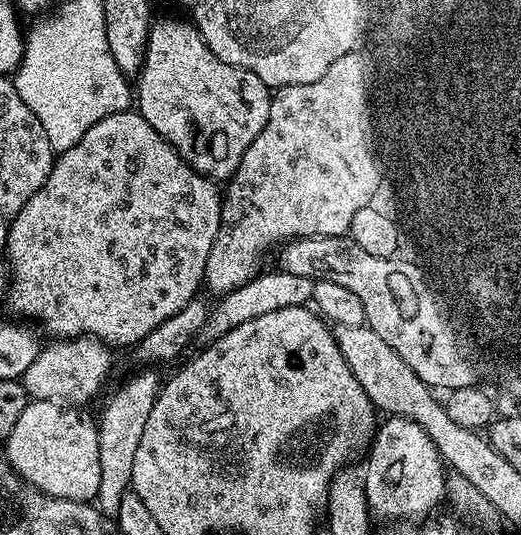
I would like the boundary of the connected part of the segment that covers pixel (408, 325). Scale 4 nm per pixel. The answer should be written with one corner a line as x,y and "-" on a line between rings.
350,236
341,237
301,237
293,241
288,241
278,250
278,268
291,279
299,277
311,277
315,281
332,281
341,283
341,287
346,287
348,291
353,291
361,299
361,307
365,307
365,319
367,328
377,331
409,367
413,367
413,375
421,379
426,385
435,390
438,385
467,385
471,381
471,369
459,361
459,353
451,349
451,324
452,318
447,318
443,314
443,309
439,306
439,301
435,298
435,293
418,277
415,273
402,273
395,269
392,273
387,273
388,258
369,255
369,251
361,251
357,243
352,241

